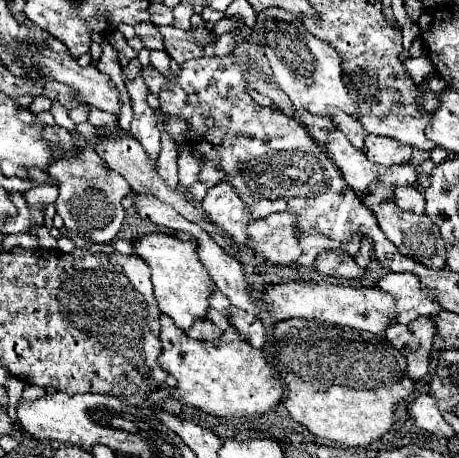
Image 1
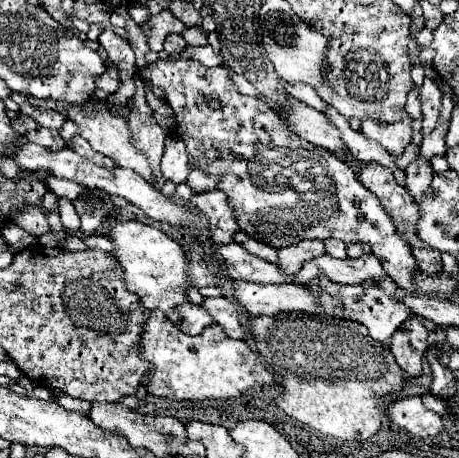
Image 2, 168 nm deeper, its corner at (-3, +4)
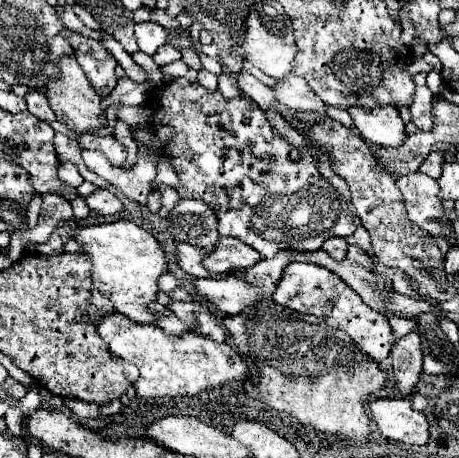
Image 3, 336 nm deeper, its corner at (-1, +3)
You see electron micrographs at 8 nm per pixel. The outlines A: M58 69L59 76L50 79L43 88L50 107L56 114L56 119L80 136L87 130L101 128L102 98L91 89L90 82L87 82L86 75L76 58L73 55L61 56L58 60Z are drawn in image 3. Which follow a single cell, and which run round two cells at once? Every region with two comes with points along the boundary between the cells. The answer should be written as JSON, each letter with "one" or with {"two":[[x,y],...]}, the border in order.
{"A":"one"}

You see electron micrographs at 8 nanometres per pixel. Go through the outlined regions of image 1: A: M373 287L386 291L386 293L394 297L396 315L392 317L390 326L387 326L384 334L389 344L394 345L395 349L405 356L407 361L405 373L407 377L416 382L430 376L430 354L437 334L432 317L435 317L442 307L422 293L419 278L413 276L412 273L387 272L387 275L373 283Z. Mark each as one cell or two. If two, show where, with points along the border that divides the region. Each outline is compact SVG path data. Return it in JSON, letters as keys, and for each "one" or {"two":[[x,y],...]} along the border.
{"A":{"two":[[431,317],[422,315],[404,324],[390,324]]}}

